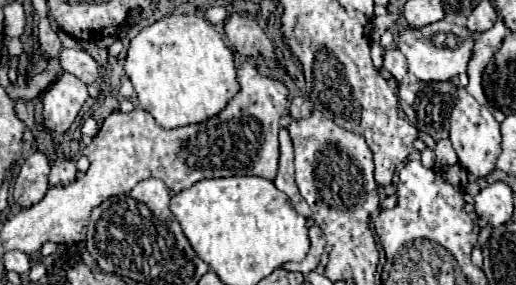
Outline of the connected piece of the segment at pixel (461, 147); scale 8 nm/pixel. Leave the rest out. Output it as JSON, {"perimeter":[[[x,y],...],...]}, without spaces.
{"perimeter":[[[456,87],[456,101],[450,111],[450,141],[464,169],[476,177],[486,177],[496,167],[500,155],[500,125],[486,105],[480,105],[466,87]]]}

